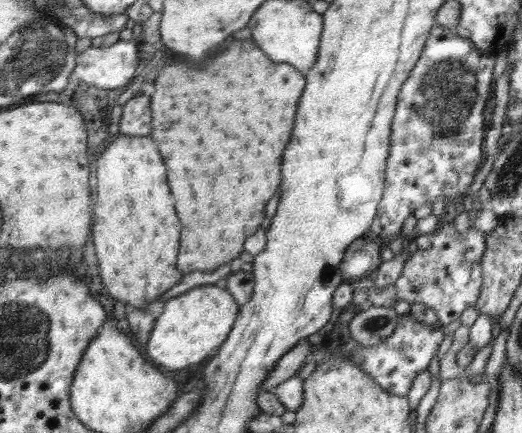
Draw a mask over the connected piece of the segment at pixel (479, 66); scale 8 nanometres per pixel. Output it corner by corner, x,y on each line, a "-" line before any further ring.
436,25
428,47
424,46
424,59
416,62
416,71
412,79
404,82
404,91
400,92
400,111
395,111
391,124
392,159
388,159
388,195
384,195
384,203
380,203
380,213
370,229
372,235
394,239
402,229
402,223
408,215
414,213
424,203
432,203
438,195
456,197
462,195
466,187
474,181
474,173
482,161
482,111
488,101
492,89
492,71
494,58
480,52
468,38
452,32
446,26

